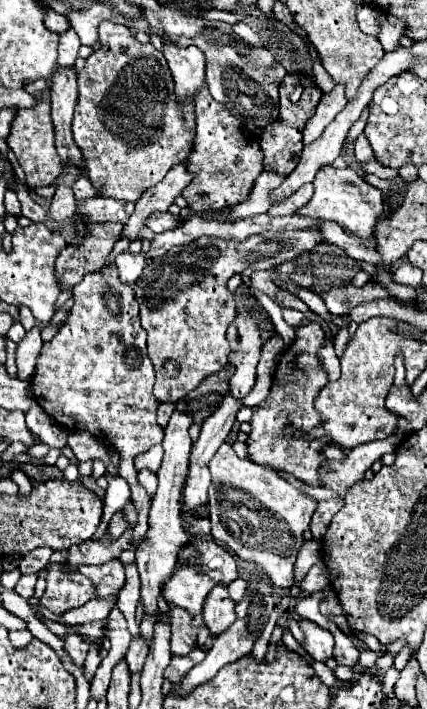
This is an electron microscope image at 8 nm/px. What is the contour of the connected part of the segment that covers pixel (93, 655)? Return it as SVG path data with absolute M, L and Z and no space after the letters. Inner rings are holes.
M92 647L92 649L90 649L90 655L86 657L86 663L84 663L84 677L86 677L86 681L88 681L88 683L92 681L92 677L94 677L94 671L98 669L98 665L100 665L98 647Z

